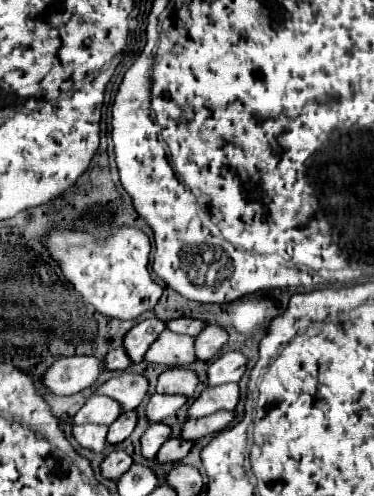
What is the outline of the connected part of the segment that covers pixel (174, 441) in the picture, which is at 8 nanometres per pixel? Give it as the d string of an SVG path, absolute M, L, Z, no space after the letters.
M171 437L171 439L159 449L157 459L159 459L161 463L165 463L165 461L181 461L183 457L189 455L189 451L193 449L193 445L195 445L195 441L183 441L181 437Z

